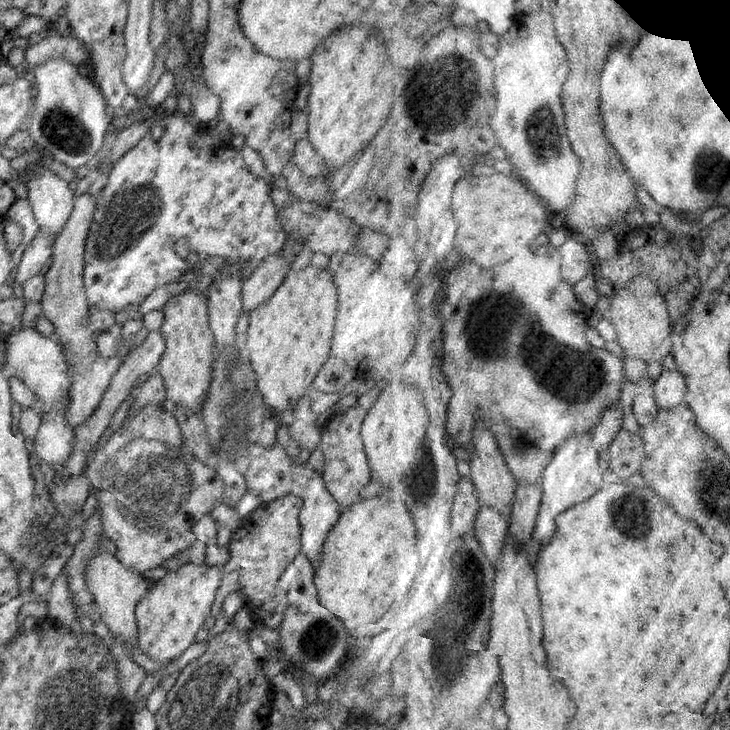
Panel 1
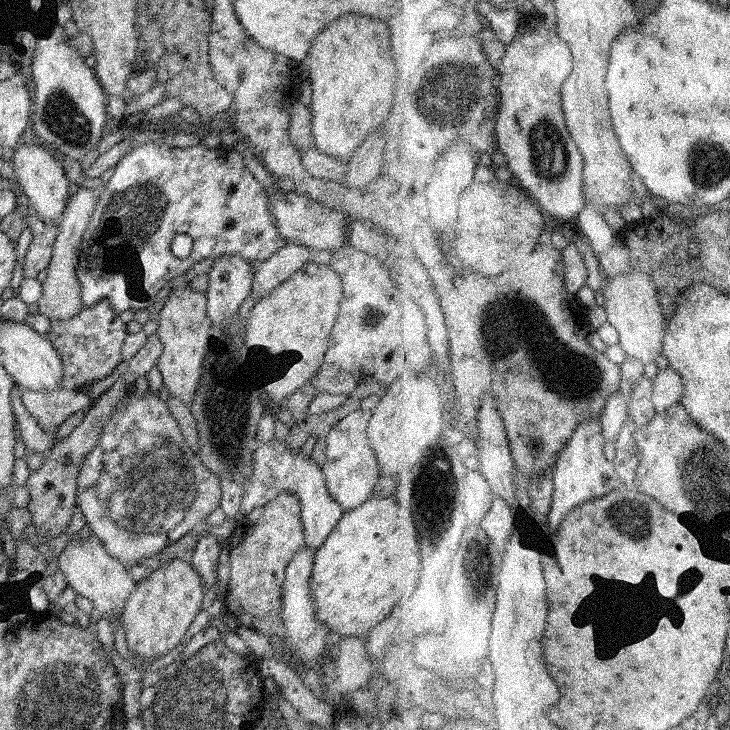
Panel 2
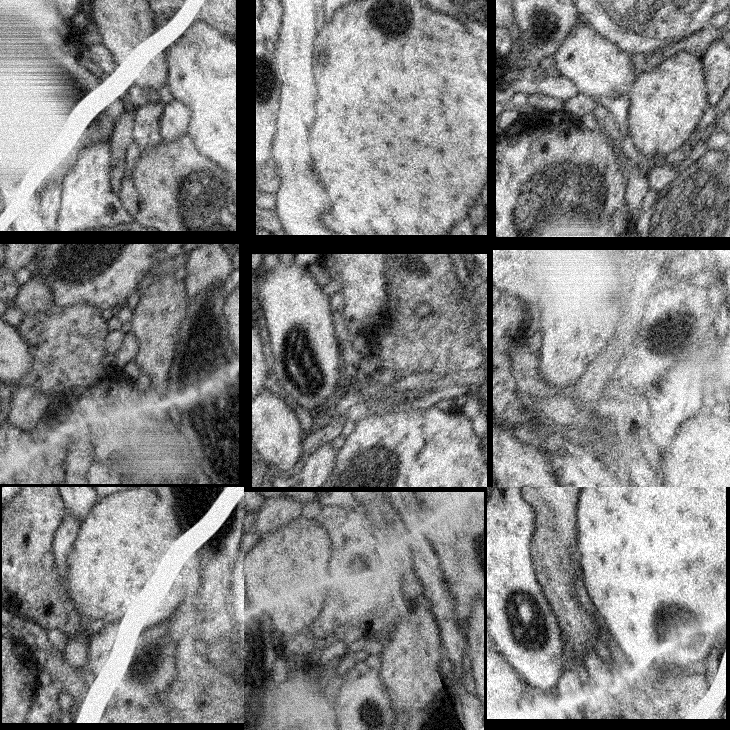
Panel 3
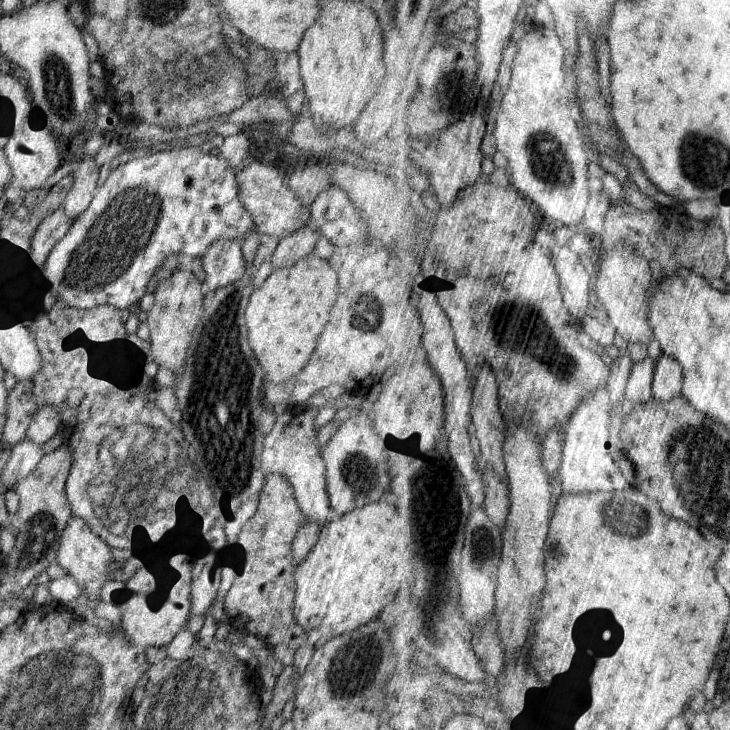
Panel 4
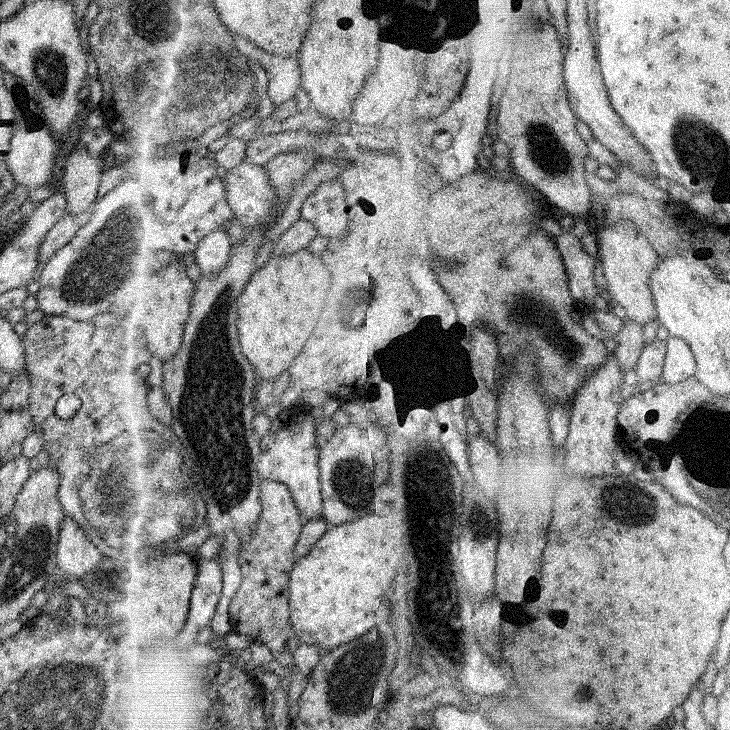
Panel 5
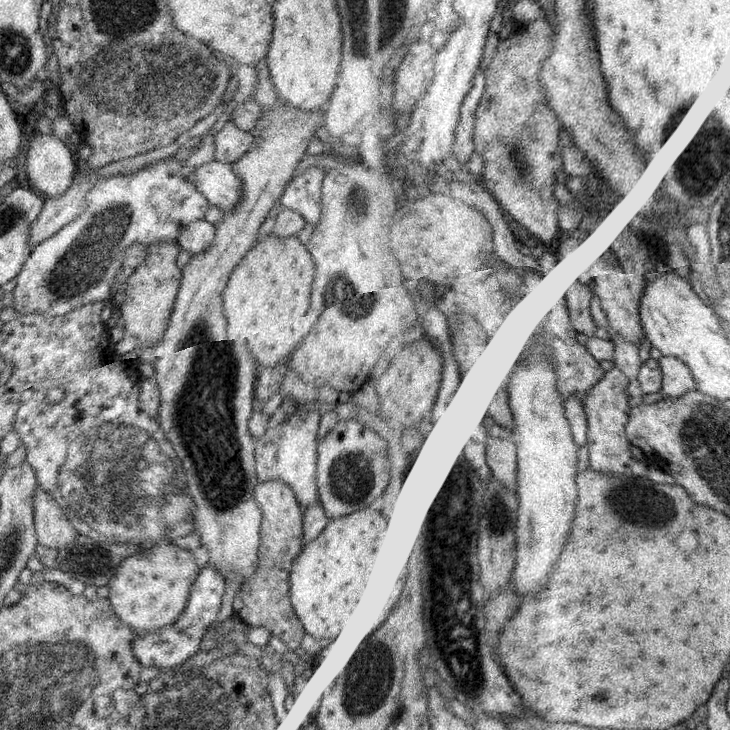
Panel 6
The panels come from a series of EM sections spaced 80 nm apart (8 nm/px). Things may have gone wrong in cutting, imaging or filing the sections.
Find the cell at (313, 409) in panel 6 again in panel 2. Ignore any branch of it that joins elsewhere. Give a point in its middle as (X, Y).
(273, 463)

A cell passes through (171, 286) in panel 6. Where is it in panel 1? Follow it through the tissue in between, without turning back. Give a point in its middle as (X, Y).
(188, 366)

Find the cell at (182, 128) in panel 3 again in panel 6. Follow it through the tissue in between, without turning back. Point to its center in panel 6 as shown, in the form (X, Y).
(680, 381)

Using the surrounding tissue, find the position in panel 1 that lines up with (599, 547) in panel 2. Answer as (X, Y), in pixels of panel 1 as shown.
(596, 547)

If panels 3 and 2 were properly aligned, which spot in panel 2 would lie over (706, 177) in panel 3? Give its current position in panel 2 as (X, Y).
(202, 671)

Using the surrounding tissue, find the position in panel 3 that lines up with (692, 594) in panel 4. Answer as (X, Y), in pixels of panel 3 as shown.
(456, 86)

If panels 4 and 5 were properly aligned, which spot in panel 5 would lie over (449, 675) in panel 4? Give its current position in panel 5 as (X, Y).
(448, 672)

